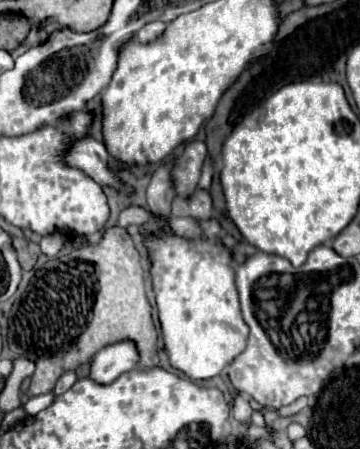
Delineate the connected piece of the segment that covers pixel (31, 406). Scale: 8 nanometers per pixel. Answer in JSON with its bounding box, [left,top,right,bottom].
[24,392,56,416]

